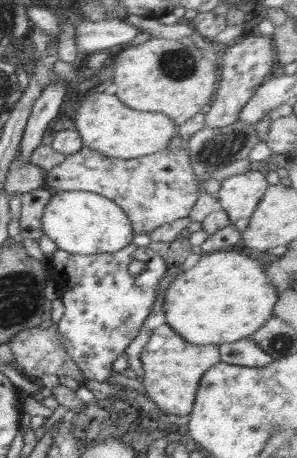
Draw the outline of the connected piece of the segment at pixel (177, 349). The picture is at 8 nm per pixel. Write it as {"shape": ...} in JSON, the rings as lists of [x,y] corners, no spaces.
{"shape":[[[168,324],[152,331],[148,343],[144,345],[138,357],[142,361],[144,370],[144,377],[140,380],[146,389],[145,395],[150,397],[164,413],[178,416],[188,415],[192,411],[202,375],[208,372],[210,367],[221,363],[219,346],[188,343]]]}

